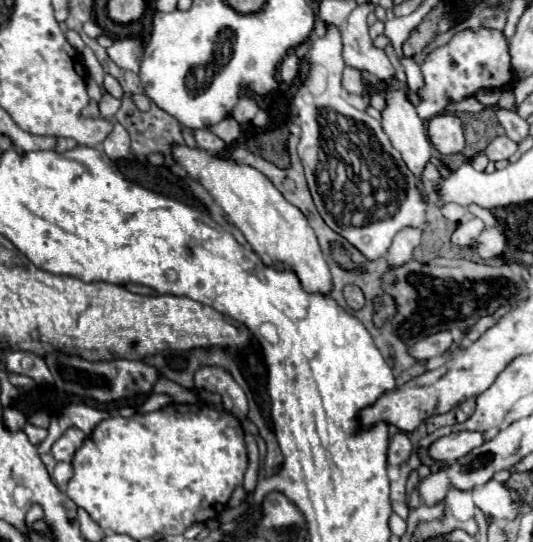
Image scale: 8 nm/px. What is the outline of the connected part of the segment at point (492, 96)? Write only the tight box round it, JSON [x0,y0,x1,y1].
[474,89,502,107]

